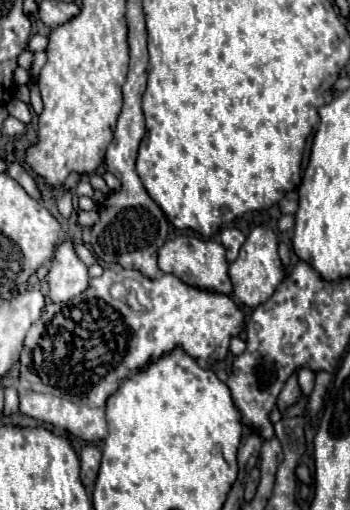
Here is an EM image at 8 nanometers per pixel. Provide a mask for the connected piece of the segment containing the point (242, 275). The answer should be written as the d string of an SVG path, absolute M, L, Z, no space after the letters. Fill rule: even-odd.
M255 227L247 235L239 257L229 265L229 277L233 283L233 295L239 297L245 307L259 307L275 293L283 279L283 265L277 255L277 235L269 227Z

